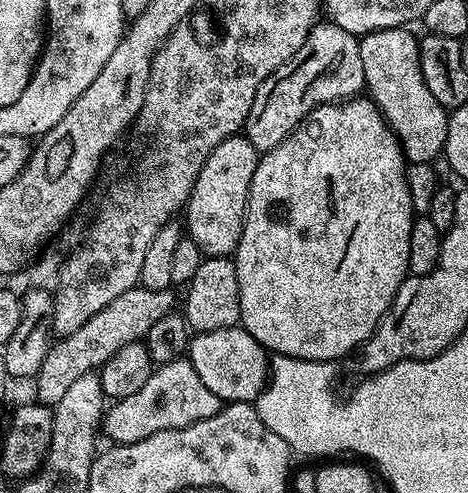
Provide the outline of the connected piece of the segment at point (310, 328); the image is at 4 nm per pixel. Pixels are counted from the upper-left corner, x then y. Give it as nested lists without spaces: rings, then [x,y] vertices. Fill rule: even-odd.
[[[357,95],[346,101],[323,105],[310,111],[308,118],[296,128],[278,147],[261,156],[252,176],[248,192],[248,212],[244,215],[244,230],[234,254],[238,271],[238,295],[240,296],[240,325],[265,350],[281,357],[297,357],[311,361],[339,362],[348,352],[359,350],[380,325],[384,313],[392,306],[400,284],[409,276],[410,231],[414,210],[408,187],[406,158],[388,121],[380,114],[380,108],[367,96]]]

